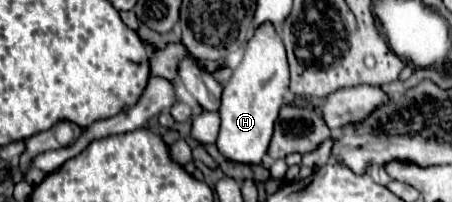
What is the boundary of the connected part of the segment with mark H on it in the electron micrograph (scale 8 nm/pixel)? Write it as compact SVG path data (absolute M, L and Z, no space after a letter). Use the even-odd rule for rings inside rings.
M265 23L263 27L253 31L253 37L245 47L243 61L233 71L231 79L223 89L223 99L219 109L221 133L217 137L217 147L227 161L261 165L261 159L271 143L273 125L283 105L287 83L289 83L289 69L287 69L283 41L275 31L275 27L271 23Z

